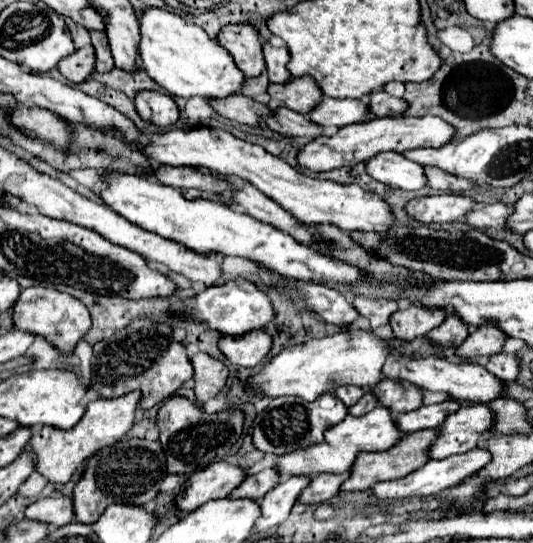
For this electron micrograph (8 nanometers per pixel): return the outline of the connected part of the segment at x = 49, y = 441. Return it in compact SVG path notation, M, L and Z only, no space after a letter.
M140 391L126 393L118 399L96 399L88 403L86 413L78 421L78 425L74 425L74 429L68 431L60 431L54 427L34 429L28 441L28 449L34 453L36 471L44 475L50 483L68 483L72 473L84 459L92 457L102 447L114 445L126 435L126 431L134 425L134 411L138 407L138 401L140 401Z

